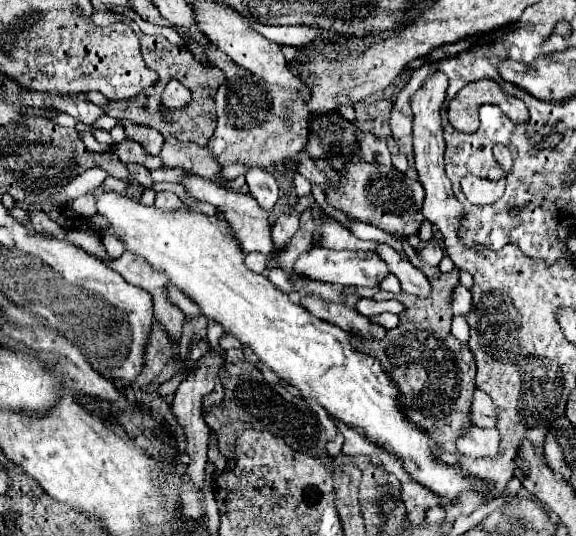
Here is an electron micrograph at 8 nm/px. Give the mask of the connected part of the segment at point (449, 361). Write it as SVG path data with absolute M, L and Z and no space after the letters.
M453 270L449 274L441 274L439 278L431 280L431 294L427 298L419 298L419 296L411 296L411 294L391 294L381 290L379 294L375 294L375 300L399 300L405 304L405 312L399 316L399 326L395 330L389 330L387 336L383 340L367 340L367 342L359 342L357 350L375 356L377 360L383 362L383 368L387 370L387 374L397 382L403 398L401 404L409 416L411 422L415 422L417 426L423 426L425 430L431 432L431 438L435 438L435 442L439 446L443 446L445 442L457 440L459 434L463 434L463 430L467 430L467 426L471 424L471 394L475 392L475 358L469 350L469 346L461 344L453 334L451 334L451 294L455 290L455 286L459 284L459 270Z

